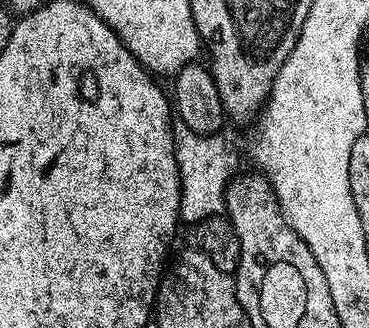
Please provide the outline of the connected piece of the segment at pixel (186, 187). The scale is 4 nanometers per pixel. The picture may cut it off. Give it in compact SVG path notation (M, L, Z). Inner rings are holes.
M182 122L173 128L175 138L175 161L181 178L181 206L179 219L190 226L210 216L218 216L224 211L227 185L231 183L235 172L235 156L227 149L222 135L197 134L189 130Z

